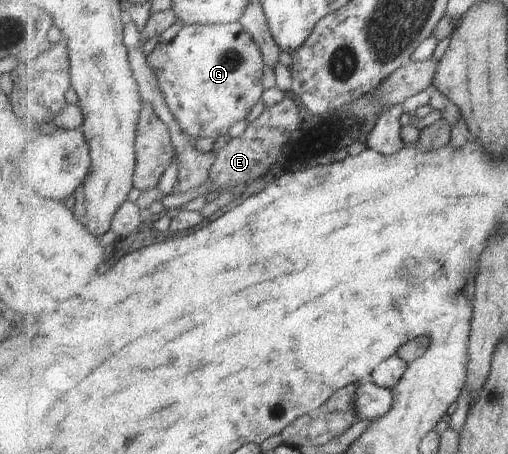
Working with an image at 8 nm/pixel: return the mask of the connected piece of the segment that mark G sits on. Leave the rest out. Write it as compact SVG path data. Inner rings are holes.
M242 23L183 26L172 40L157 43L146 57L157 76L168 108L192 142L198 138L218 138L220 134L226 134L236 122L250 114L264 94L265 57Z

